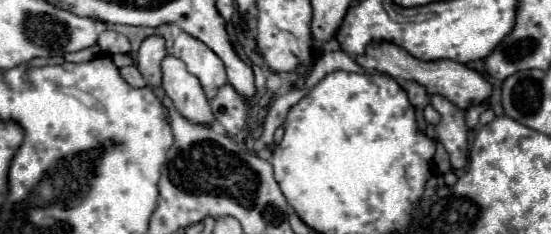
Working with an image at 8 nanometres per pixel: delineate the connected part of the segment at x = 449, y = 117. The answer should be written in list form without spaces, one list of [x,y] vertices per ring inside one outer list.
[[[432,97],[430,105],[440,113],[440,123],[434,127],[438,141],[450,155],[454,169],[462,169],[468,157],[468,129],[464,125],[464,113],[454,109],[444,97]]]

